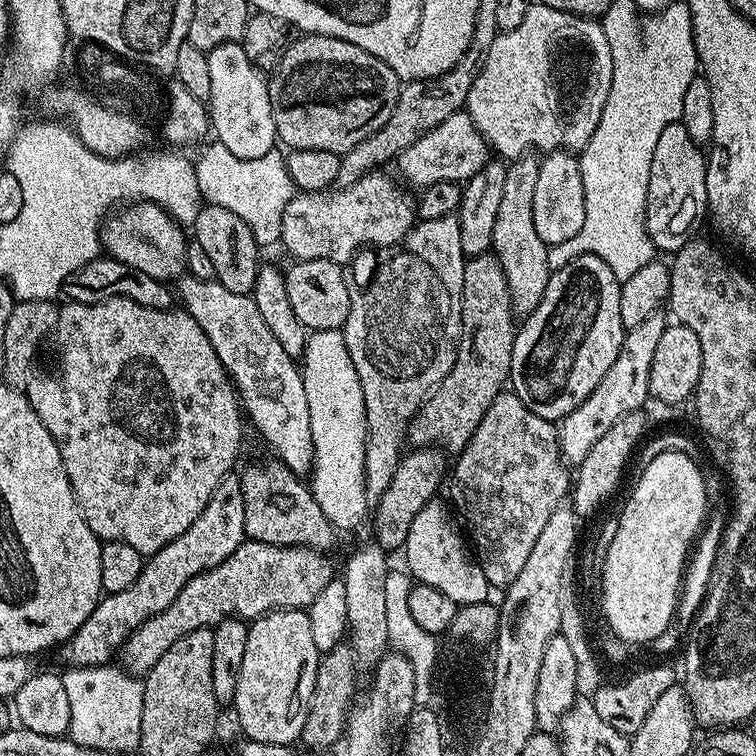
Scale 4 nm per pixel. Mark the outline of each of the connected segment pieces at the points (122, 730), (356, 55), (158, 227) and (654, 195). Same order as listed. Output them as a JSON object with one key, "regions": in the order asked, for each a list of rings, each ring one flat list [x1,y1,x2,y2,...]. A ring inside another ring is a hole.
{"regions":[[[116,666,103,668,69,667,63,673,70,701,70,724,67,735,78,746,94,750,135,753,140,746,144,681]],[[304,34,299,38,301,40,293,39,285,48,268,80,277,141,281,145,288,144,289,149,349,152,358,146,358,142,386,126,390,114,394,114,394,102,398,102,402,81,386,62,374,58,374,54,362,50,362,46,354,46,354,42,315,34]],[[132,202,113,211,101,223,100,242,111,259,126,262,126,266,134,266,134,270,142,270,142,274,150,274,155,280,172,282,186,272,189,241,184,240,184,232,166,209,156,204]],[[677,122,666,126,662,135,658,137,658,146,654,146,654,158,650,158,650,182,646,194,646,230,648,237,652,239,653,249,660,248,667,254,675,254,684,243,693,235,696,228,696,219,707,213,708,199,706,198,706,156,701,145,686,134,686,126,683,122]]]}

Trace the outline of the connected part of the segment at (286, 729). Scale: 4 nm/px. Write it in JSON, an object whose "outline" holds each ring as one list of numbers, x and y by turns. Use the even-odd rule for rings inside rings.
{"outline":[[279,608,248,624,246,654,242,658,242,671,238,674,238,690,234,701,236,720,247,739,289,746,299,741,310,698,314,694,314,678,318,674,321,655,318,646,314,646,314,634,310,630,310,618,305,609]]}

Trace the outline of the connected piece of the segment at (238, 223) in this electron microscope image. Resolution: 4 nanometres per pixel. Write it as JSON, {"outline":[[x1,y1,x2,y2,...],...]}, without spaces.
{"outline":[[205,203,197,220,190,225,190,232,191,235,192,232,196,235,193,236,194,243,202,246,202,250,214,265,215,280,233,294,249,295,262,263,262,248,256,243,254,234,250,234,250,226,246,226,246,222,242,222,242,218,238,218,238,214,231,210,217,204]]}

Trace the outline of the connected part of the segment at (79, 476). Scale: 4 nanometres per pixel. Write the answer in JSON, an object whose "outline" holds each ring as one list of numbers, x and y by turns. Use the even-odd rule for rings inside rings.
{"outline":[[110,298,106,302,97,304,68,302,65,305,60,308,54,333,57,346,64,348,64,353,60,356,60,365,45,376,34,374,28,383,26,395,34,414,38,414,42,426,50,430,50,438,54,438,58,446,58,454,62,454,62,466,66,470,66,478,70,482,72,493,76,495,76,504,80,507,86,526,90,526,90,530,100,537,101,541,126,542,126,546,134,546,134,550,138,550,147,558,158,550,162,550,162,546,174,542,178,534,190,530,194,518,198,518,198,514,206,510,206,502,210,502,222,478,235,469,232,467,235,466,236,459,240,456,240,443,244,440,244,424,246,428,245,419,242,417,240,397,236,391,236,385,232,382,232,377,218,358,214,346,210,346,210,338,206,338,202,326,194,322,189,312,176,306,147,308,138,302,130,302,130,298],[152,434,158,434,162,444,168,444,166,454,174,456,174,472,170,470,168,484,162,484,156,492,148,496,148,436]]}

